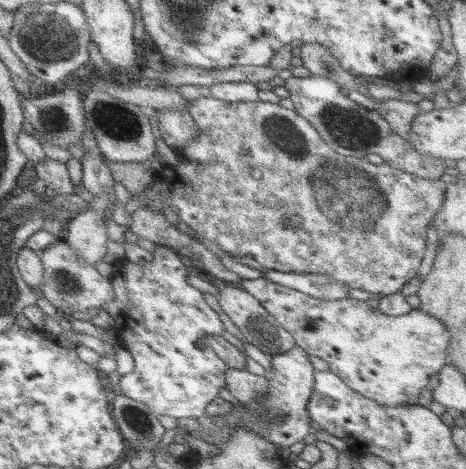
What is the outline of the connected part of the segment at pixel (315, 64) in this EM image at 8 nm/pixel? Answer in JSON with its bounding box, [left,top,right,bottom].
[299,43,367,94]

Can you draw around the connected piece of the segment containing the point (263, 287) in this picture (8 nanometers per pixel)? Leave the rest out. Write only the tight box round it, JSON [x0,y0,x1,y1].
[236,277,449,407]

